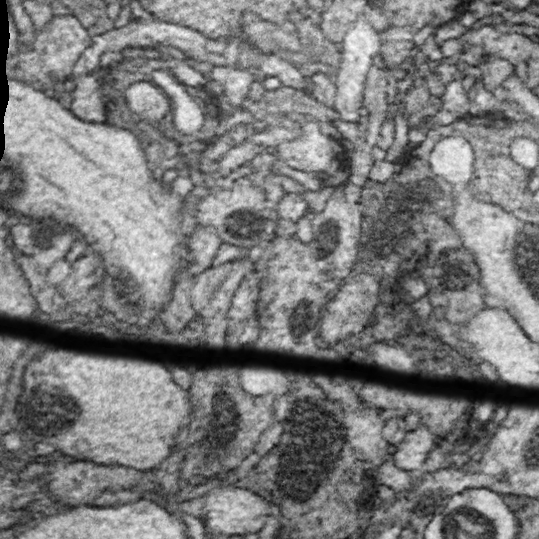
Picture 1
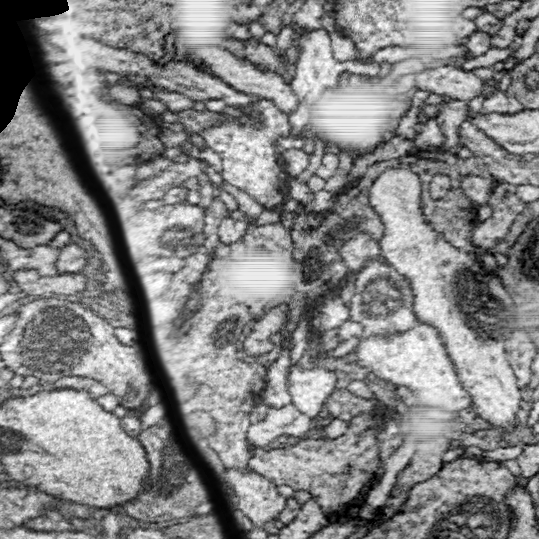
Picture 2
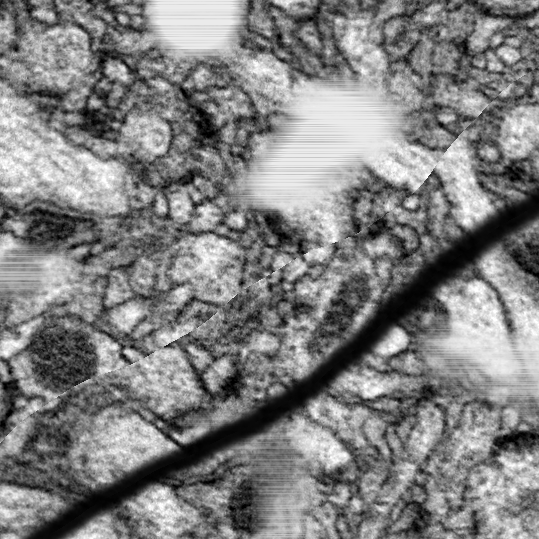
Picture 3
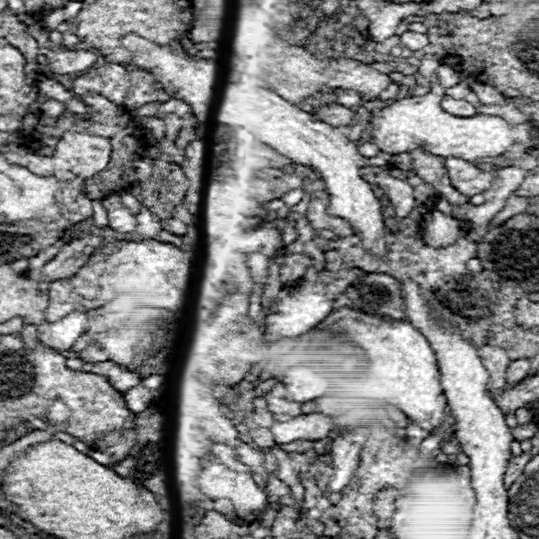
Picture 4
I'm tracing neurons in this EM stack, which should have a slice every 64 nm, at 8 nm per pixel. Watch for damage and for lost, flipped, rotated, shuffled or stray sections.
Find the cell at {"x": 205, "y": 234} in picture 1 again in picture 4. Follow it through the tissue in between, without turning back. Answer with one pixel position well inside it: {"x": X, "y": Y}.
{"x": 107, "y": 318}

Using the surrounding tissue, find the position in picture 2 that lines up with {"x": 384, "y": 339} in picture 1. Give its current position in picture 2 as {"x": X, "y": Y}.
{"x": 299, "y": 361}

